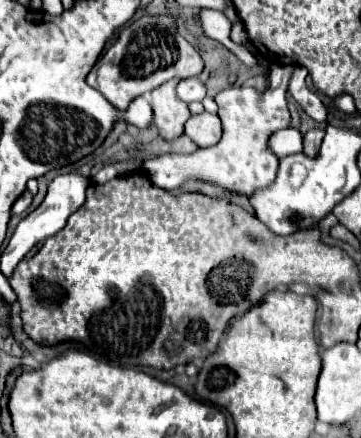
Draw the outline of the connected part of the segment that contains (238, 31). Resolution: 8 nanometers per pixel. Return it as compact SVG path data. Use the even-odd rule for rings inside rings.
M240 21L235 22L231 28L231 39L240 45L245 45L248 40L248 34Z

